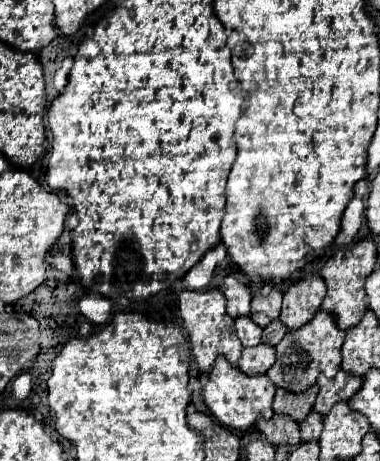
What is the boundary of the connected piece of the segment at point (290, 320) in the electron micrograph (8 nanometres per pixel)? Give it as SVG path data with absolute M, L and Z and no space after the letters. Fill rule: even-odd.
M312 275L312 277L306 277L304 281L294 283L284 293L280 321L290 331L300 329L318 313L324 297L326 297L326 283L318 275Z

